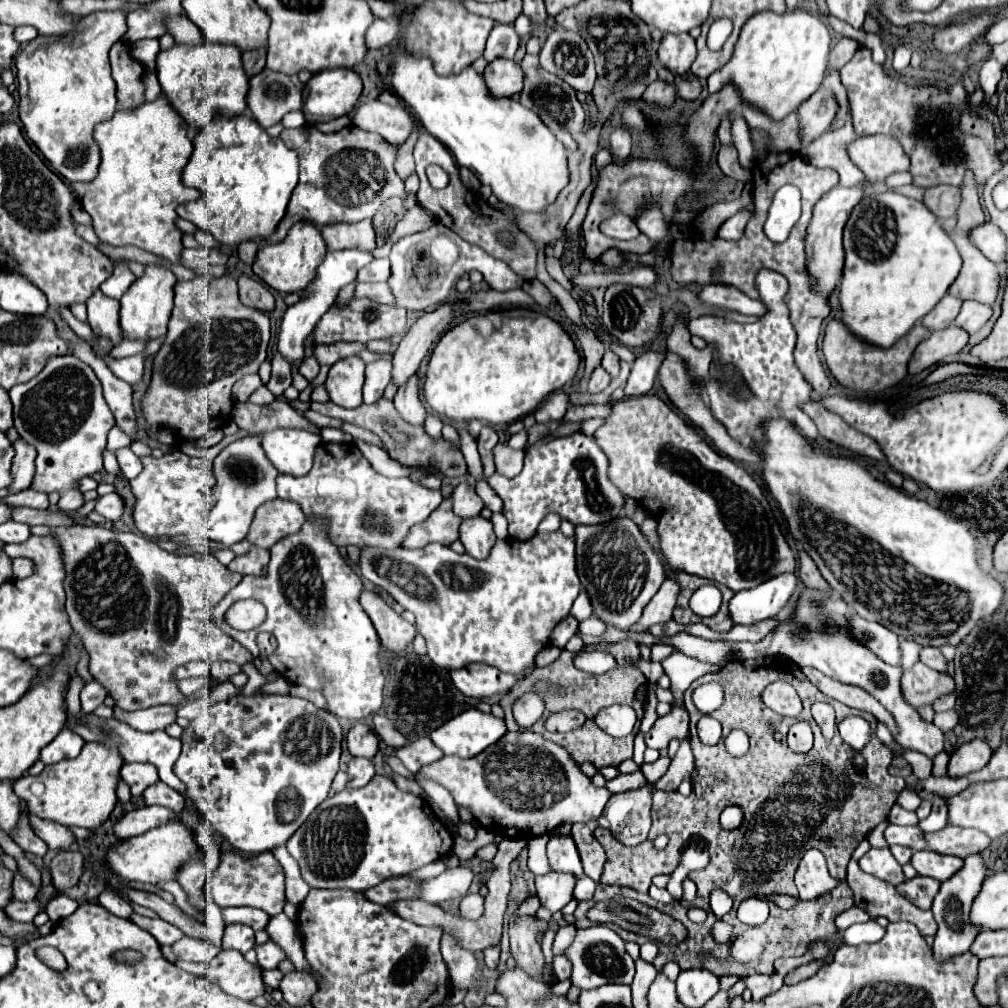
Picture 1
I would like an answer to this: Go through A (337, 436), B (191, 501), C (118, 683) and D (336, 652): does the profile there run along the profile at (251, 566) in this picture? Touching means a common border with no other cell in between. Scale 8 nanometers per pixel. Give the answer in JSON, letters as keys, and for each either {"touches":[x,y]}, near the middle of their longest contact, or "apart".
{"A":"apart","B":"apart","C":{"touches":[234,571]},"D":{"touches":[264,569]}}

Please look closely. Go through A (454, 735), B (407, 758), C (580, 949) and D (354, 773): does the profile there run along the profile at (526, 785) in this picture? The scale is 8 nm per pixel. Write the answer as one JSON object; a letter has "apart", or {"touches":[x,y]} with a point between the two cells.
{"A":{"touches":[478,753]},"B":{"touches":[429,763]},"C":"apart","D":"apart"}

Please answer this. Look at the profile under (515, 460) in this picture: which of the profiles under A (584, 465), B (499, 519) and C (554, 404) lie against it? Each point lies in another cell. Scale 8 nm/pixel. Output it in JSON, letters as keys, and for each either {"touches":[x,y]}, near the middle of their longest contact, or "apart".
{"A":{"touches":[518,473]},"B":"apart","C":"apart"}

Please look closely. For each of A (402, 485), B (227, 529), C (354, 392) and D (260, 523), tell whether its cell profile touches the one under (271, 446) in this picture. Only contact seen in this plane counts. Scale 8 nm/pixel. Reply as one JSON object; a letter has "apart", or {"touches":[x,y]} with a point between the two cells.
{"A":{"touches":[309,470]},"B":{"touches":[266,455]},"C":"apart","D":"apart"}

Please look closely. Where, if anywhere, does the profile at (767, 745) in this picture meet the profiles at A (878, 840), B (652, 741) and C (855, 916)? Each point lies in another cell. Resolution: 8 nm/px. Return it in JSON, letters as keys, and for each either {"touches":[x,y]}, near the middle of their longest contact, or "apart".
{"A":{"touches":[875,826]},"B":{"touches":[685,707]},"C":{"touches":[838,915]}}

